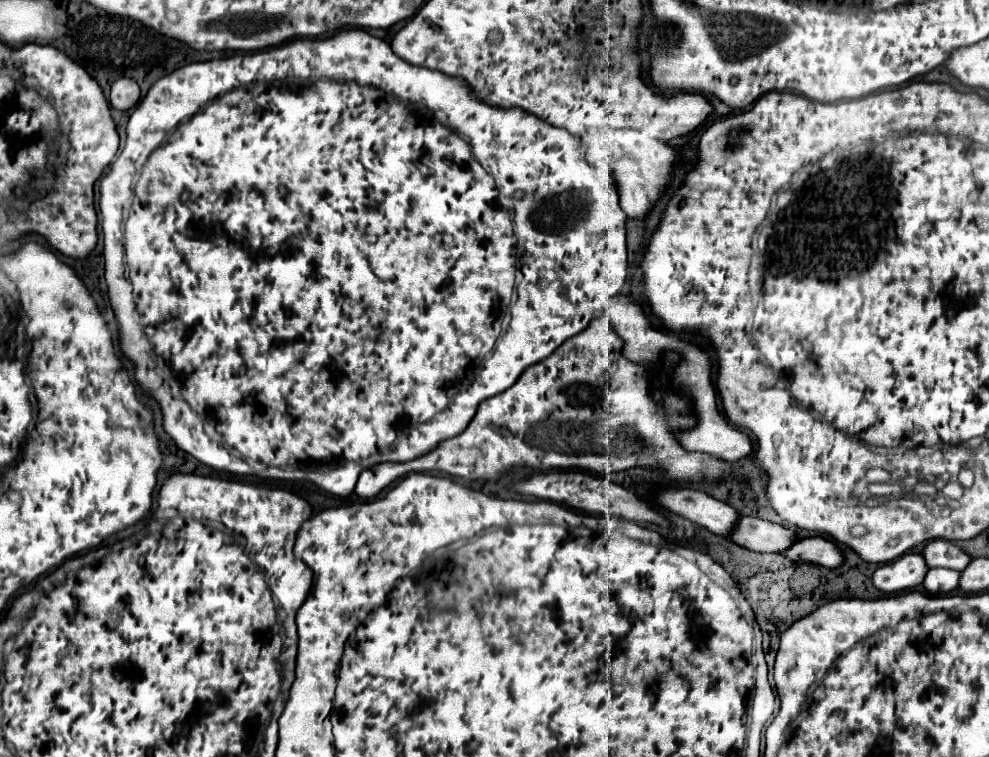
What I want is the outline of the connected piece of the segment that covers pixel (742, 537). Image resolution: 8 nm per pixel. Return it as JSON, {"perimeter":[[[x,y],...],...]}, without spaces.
{"perimeter":[[[750,516],[738,518],[732,530],[734,532],[730,532],[728,538],[754,552],[782,552],[782,548],[788,548],[794,542],[792,530]]]}

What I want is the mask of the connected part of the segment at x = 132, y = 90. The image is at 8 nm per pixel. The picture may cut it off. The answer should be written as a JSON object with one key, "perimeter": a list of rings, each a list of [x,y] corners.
{"perimeter":[[[120,78],[112,84],[110,90],[110,106],[116,110],[130,110],[140,98],[140,88],[130,78]]]}

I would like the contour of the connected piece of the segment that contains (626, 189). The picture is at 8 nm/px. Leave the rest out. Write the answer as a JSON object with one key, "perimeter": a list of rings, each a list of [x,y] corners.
{"perimeter":[[[606,128],[600,132],[586,132],[580,134],[578,140],[586,160],[592,160],[596,156],[596,148],[602,148],[600,154],[604,156],[604,164],[614,178],[620,196],[620,206],[632,218],[644,216],[652,208],[652,204],[660,198],[664,186],[670,182],[670,170],[672,164],[676,162],[676,156],[666,142],[660,142],[650,136],[642,136],[638,130],[630,130],[630,128],[622,128],[622,130]]]}

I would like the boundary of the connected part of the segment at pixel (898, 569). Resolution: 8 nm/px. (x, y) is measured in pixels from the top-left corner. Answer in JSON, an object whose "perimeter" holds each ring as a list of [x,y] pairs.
{"perimeter":[[[904,554],[896,562],[888,562],[876,568],[872,582],[882,592],[900,592],[908,588],[916,588],[922,584],[922,576],[928,566],[920,554]]]}

